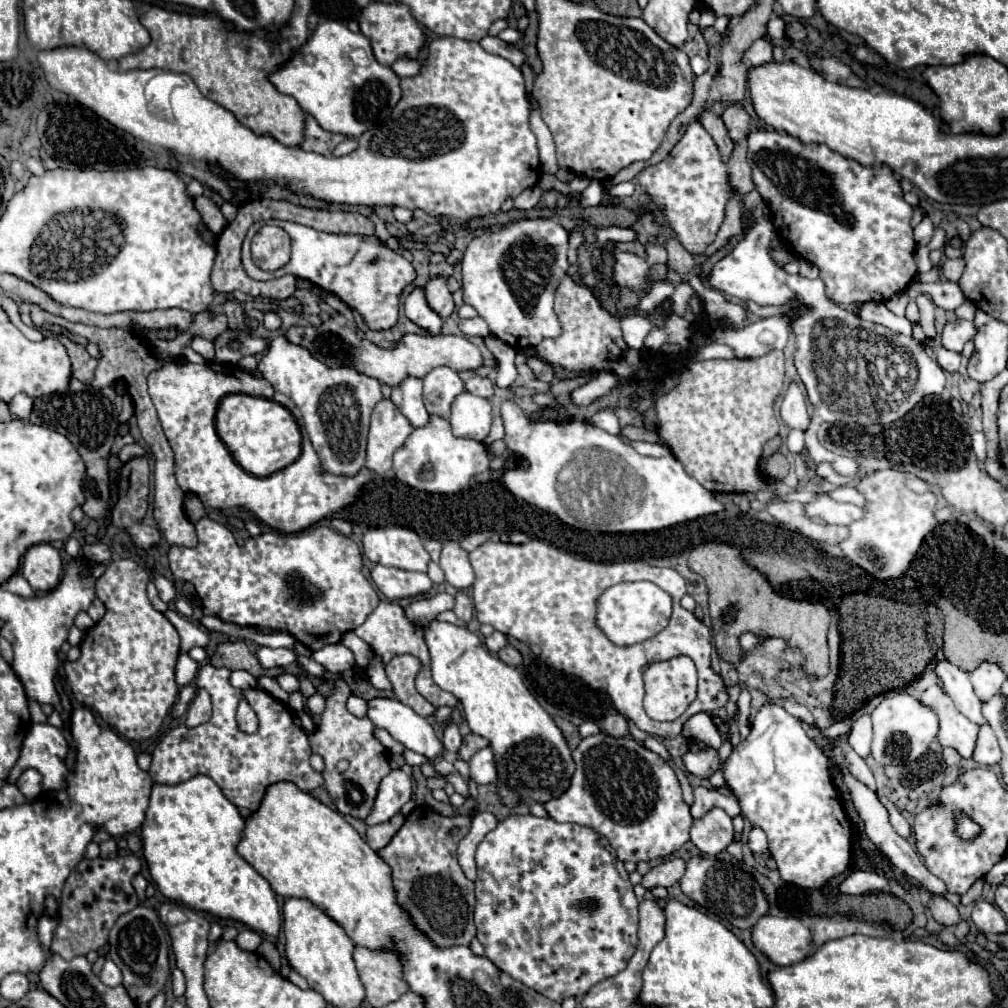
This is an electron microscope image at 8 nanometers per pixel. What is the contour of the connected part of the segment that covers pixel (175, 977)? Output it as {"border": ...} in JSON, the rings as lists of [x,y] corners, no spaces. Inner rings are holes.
{"border":[[[175,967],[171,972],[172,992],[175,997],[181,997],[185,993],[186,982],[182,971]]]}

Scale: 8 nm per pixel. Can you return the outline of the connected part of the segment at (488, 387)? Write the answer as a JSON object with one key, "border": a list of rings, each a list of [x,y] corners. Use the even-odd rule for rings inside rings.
{"border":[[[474,375],[472,379],[466,381],[466,391],[478,395],[478,397],[486,397],[490,399],[492,393],[494,393],[494,385],[488,377],[482,377],[482,375]]]}

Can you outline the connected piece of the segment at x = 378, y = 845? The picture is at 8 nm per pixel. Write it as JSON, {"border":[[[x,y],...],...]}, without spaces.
{"border":[[[394,815],[388,823],[378,823],[378,825],[366,827],[366,843],[374,851],[386,847],[390,843],[390,839],[394,837],[394,833],[400,829],[402,823],[404,823],[404,817],[402,815]]]}

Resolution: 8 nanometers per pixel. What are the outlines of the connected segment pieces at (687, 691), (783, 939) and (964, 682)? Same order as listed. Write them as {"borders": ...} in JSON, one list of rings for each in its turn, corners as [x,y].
{"borders":[[[[674,657],[674,659],[668,659],[668,661],[652,663],[644,671],[644,685],[646,685],[646,695],[644,695],[646,713],[656,721],[674,721],[694,701],[696,687],[698,687],[698,673],[696,673],[692,659]]],[[[764,915],[752,927],[752,941],[776,965],[794,965],[812,953],[812,933],[796,917]]],[[[940,659],[934,663],[936,677],[942,681],[944,691],[954,701],[954,705],[974,723],[984,725],[986,719],[980,713],[980,699],[976,699],[972,683],[968,679],[966,671],[960,671],[960,667],[948,663],[946,659]]]]}

